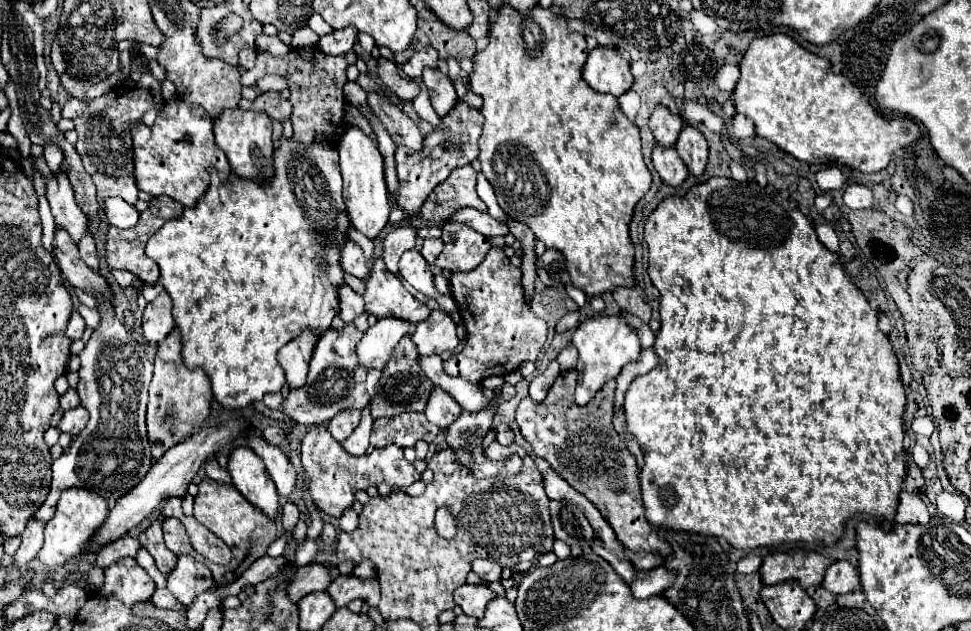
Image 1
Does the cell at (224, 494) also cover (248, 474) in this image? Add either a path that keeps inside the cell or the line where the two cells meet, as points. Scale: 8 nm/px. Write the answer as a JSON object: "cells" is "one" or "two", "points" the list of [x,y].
{"cells":"two","points":[[232,484],[253,506],[258,507],[270,519],[275,520]]}

